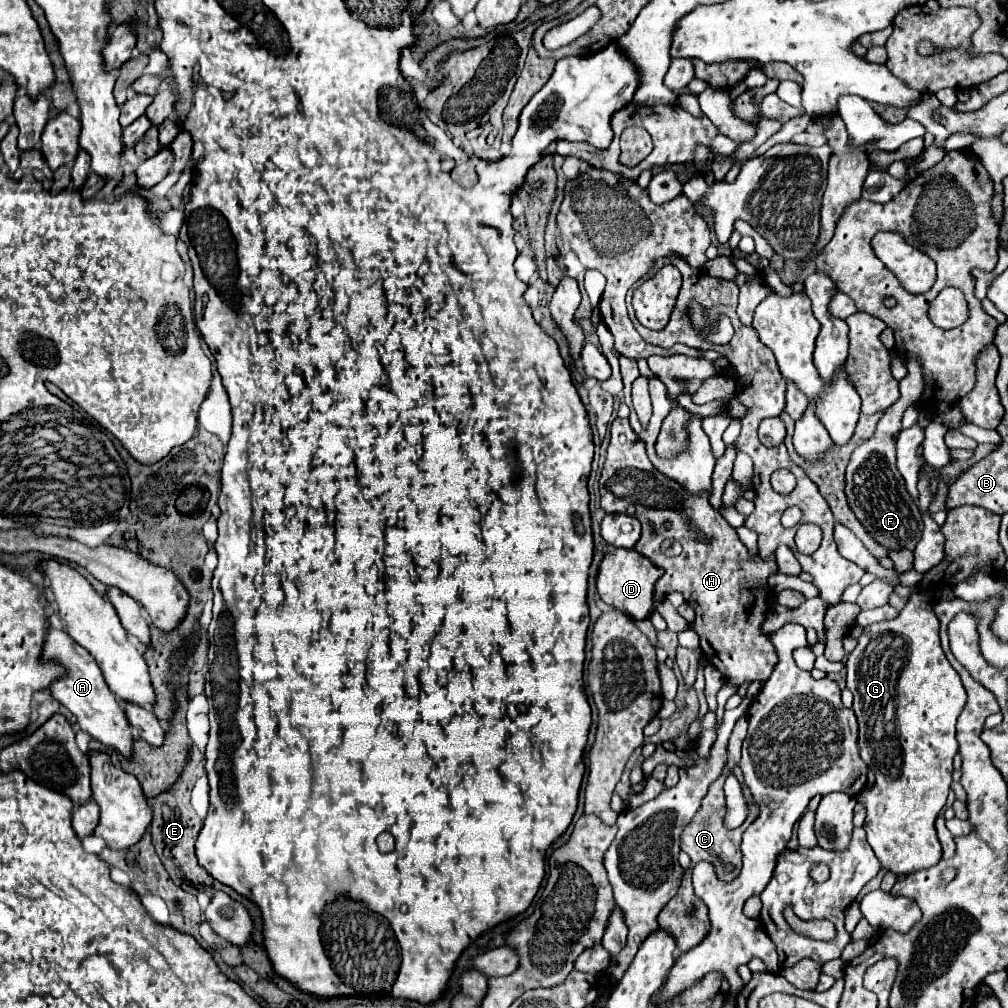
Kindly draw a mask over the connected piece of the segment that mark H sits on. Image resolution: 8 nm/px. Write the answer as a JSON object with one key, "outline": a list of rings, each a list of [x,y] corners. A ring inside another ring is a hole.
{"outline":[[[617,417],[611,425],[611,441],[599,479],[599,491],[601,507],[607,513],[627,513],[639,519],[643,527],[643,547],[637,547],[637,551],[665,571],[655,583],[655,601],[663,601],[669,591],[679,591],[685,597],[695,611],[695,631],[701,639],[703,657],[735,687],[743,681],[769,679],[777,655],[769,637],[759,631],[759,625],[763,623],[763,613],[769,609],[771,593],[769,589],[761,591],[759,583],[765,583],[767,577],[777,571],[775,557],[767,561],[759,557],[751,559],[737,531],[709,505],[707,495],[687,497],[675,481],[655,471],[647,459],[645,445],[639,443],[627,419]],[[649,523],[655,525],[653,537],[649,535]],[[665,543],[679,543],[681,553],[675,557],[665,555]],[[743,581],[747,587],[741,587]],[[757,605],[759,621],[747,623],[749,611]]]}

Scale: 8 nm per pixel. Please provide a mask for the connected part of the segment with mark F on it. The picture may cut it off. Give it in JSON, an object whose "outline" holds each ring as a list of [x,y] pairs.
{"outline":[[[911,359],[911,363],[907,363],[907,377],[901,379],[899,389],[901,389],[899,401],[893,403],[883,413],[883,417],[875,429],[875,435],[853,451],[851,461],[847,465],[847,475],[845,475],[847,477],[845,493],[847,493],[849,505],[855,511],[857,519],[867,527],[867,531],[881,545],[885,545],[887,549],[903,549],[903,547],[913,549],[923,533],[923,517],[921,517],[917,505],[913,503],[913,497],[909,495],[905,481],[895,465],[895,437],[901,431],[903,411],[909,405],[915,405],[923,393],[923,377],[921,377],[919,363],[915,359]]]}

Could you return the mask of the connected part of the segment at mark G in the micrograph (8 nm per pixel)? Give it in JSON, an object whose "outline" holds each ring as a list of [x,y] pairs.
{"outline":[[[911,593],[907,605],[899,611],[899,615],[895,619],[889,621],[881,621],[875,625],[869,625],[863,629],[859,643],[855,647],[855,651],[847,657],[847,689],[853,693],[855,701],[853,701],[853,711],[857,715],[859,721],[859,747],[861,747],[861,759],[875,771],[875,785],[871,789],[863,789],[856,800],[863,803],[867,807],[867,821],[865,821],[865,831],[867,831],[867,841],[875,853],[875,857],[879,859],[881,867],[885,867],[887,871],[895,873],[895,875],[907,875],[907,873],[915,873],[921,869],[929,869],[933,865],[937,865],[941,861],[941,843],[935,831],[935,819],[941,813],[947,795],[949,795],[949,787],[951,787],[951,773],[953,773],[953,757],[957,753],[957,739],[955,739],[955,721],[965,705],[965,691],[963,691],[963,683],[959,679],[959,673],[951,667],[951,663],[947,661],[943,649],[941,649],[941,641],[939,641],[939,619],[935,619],[935,613],[931,613],[931,597],[925,593]]]}

